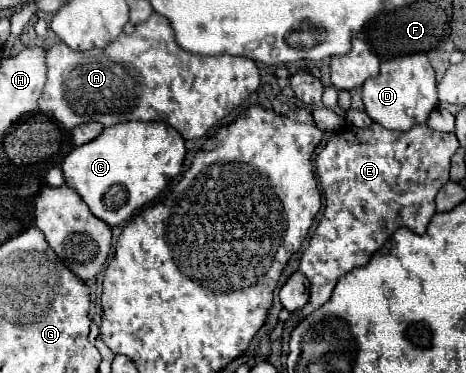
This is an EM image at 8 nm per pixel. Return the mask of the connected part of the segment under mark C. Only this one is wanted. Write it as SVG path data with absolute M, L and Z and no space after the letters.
M116 123L106 127L94 141L72 149L62 161L62 173L66 185L82 197L90 211L116 227L166 189L168 181L182 171L184 155L184 139L166 123Z

